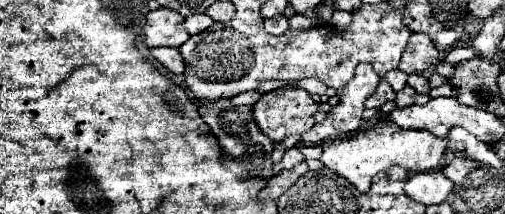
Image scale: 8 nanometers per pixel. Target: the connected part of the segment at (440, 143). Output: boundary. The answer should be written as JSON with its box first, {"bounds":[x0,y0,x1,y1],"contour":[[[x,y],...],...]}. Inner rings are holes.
{"bounds":[319,122,447,194],"contour":[[[377,122],[369,130],[361,130],[351,136],[327,142],[319,160],[325,164],[325,168],[347,178],[359,192],[365,194],[371,186],[373,176],[389,166],[405,166],[411,172],[435,170],[441,156],[445,154],[447,142],[447,138],[439,138],[427,130],[405,130],[393,122]]]}

